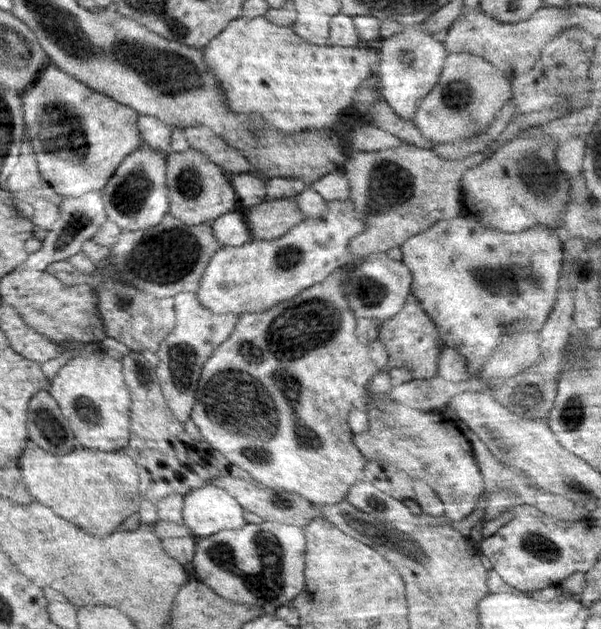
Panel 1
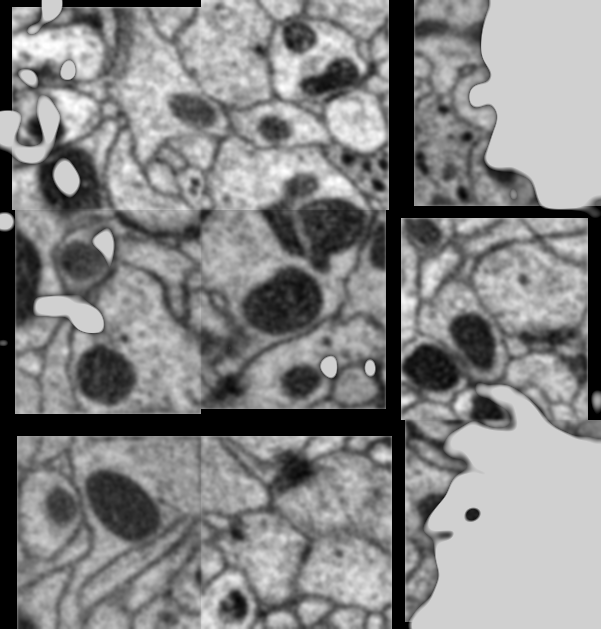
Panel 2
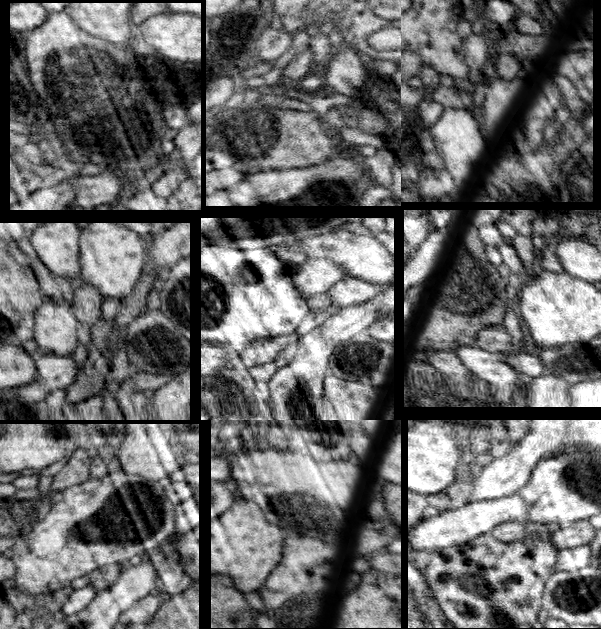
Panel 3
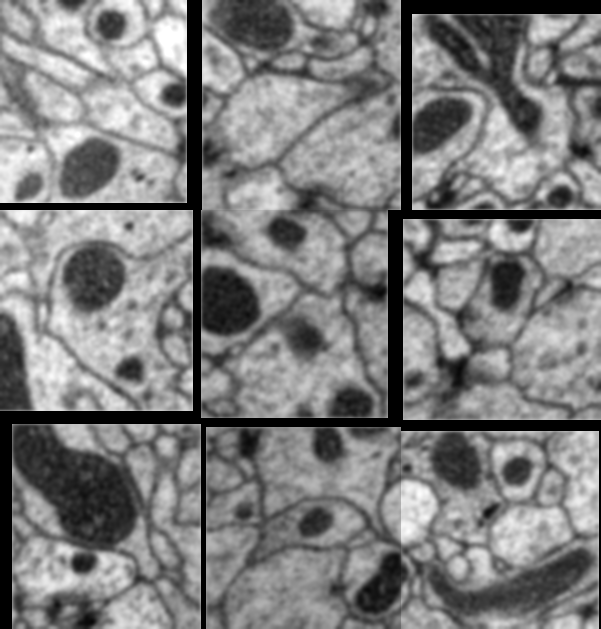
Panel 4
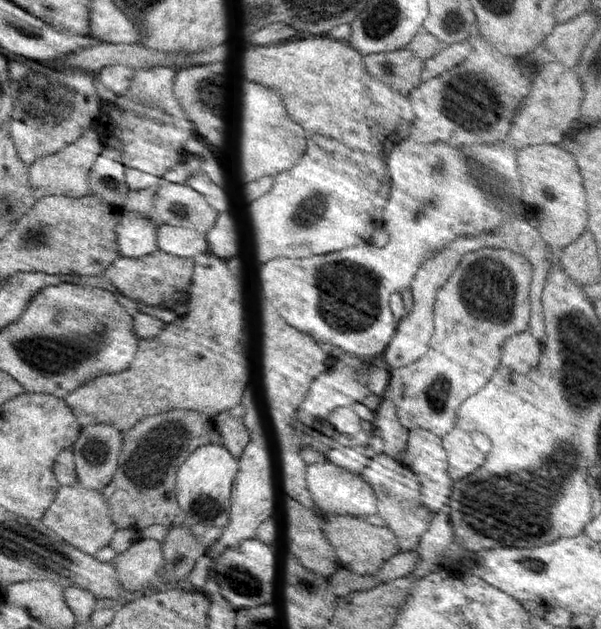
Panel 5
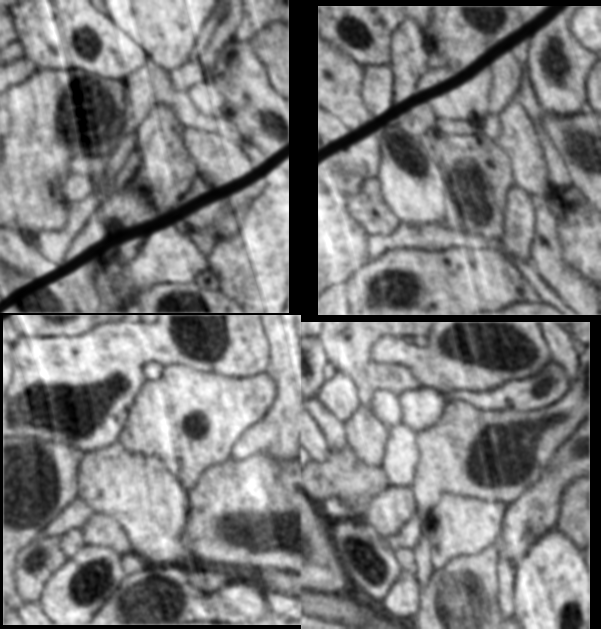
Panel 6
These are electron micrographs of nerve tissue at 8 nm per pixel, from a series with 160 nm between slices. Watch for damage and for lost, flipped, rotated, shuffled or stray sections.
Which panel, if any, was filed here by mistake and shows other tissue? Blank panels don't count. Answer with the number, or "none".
3

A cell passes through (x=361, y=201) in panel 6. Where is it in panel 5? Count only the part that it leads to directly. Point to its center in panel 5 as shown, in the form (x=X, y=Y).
(x=231, y=424)

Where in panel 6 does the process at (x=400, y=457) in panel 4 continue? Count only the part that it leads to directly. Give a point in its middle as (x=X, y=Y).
(x=474, y=173)

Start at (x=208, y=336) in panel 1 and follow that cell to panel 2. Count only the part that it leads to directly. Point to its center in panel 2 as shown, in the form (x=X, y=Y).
(x=381, y=287)

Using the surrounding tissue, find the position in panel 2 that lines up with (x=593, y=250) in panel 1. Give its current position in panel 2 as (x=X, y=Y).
(x=45, y=440)

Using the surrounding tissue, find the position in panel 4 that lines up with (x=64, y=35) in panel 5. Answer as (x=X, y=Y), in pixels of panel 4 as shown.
(x=587, y=35)

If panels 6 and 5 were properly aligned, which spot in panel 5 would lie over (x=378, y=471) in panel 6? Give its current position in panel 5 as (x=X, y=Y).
(x=158, y=190)

